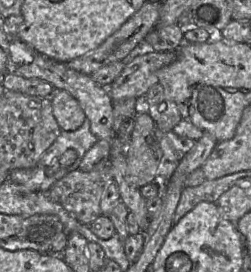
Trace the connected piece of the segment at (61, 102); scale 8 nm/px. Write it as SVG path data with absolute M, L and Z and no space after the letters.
M66 90L52 94L53 114L61 130L75 131L86 119L79 102Z

